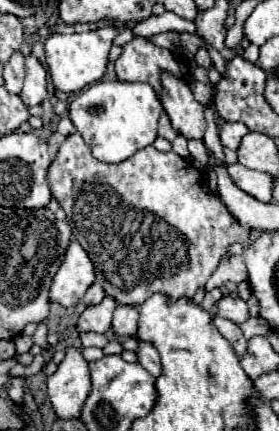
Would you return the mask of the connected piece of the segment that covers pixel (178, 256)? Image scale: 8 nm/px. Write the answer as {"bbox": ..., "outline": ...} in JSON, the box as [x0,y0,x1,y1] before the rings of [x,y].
{"bbox":[47,132,249,306],"outline":[[[75,132],[59,146],[49,166],[47,182],[67,214],[73,238],[87,250],[91,262],[95,262],[97,282],[101,282],[105,294],[113,296],[119,304],[139,306],[155,292],[167,294],[169,300],[177,300],[179,296],[191,298],[197,288],[205,286],[227,248],[235,242],[247,244],[249,240],[249,230],[245,230],[209,190],[205,174],[175,152],[159,152],[147,146],[119,164],[107,164],[95,160],[81,134]]]}

